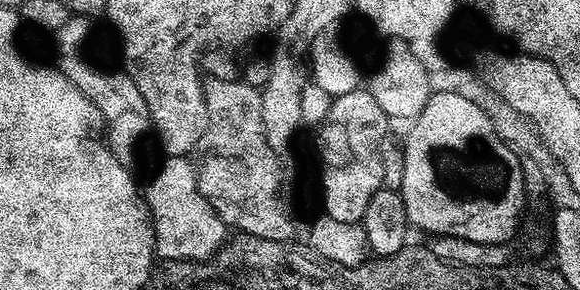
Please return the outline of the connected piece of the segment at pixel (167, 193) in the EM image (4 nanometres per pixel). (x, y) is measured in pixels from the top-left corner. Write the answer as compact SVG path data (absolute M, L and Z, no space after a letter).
M181 156L167 157L163 161L159 172L152 177L151 184L145 187L147 207L151 211L151 217L155 224L155 250L158 258L163 261L206 261L220 247L224 246L229 235L229 228L227 224L220 221L217 212L199 192L196 164L190 158Z

